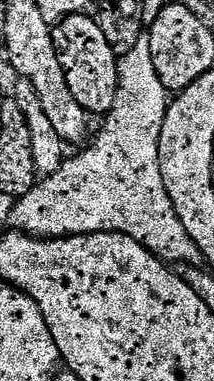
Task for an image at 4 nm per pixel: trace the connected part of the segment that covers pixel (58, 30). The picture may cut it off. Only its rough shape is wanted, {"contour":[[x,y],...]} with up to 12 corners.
{"contour":[[93,16],[53,26],[72,99],[87,114],[114,102],[112,54]]}

